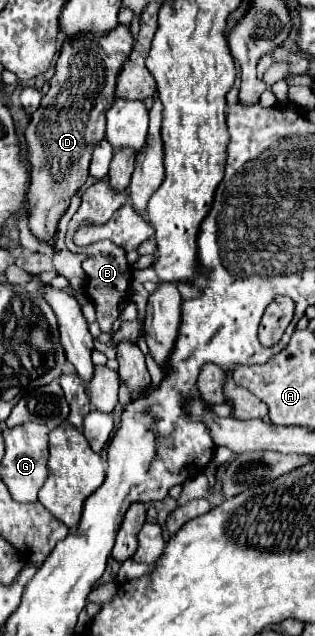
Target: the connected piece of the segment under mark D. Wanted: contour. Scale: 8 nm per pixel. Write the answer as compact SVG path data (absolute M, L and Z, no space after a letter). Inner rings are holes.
M117 26L105 38L77 36L63 44L61 56L51 78L49 92L41 98L39 110L31 114L25 130L25 142L31 164L29 184L29 228L31 232L53 244L57 222L69 208L71 196L85 184L89 162L97 142L105 138L105 114L115 100L115 80L133 48L129 28Z

